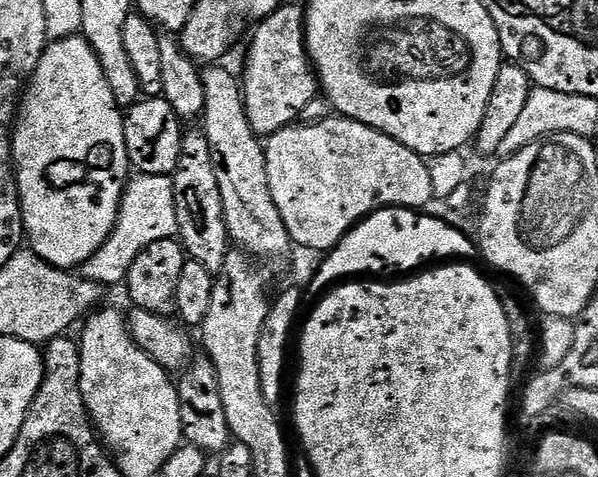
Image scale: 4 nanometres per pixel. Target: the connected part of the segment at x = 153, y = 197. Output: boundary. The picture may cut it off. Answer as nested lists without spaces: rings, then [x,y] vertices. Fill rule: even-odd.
[[[133,175],[127,181],[124,196],[120,199],[120,212],[116,215],[116,225],[112,227],[108,241],[92,257],[91,267],[96,267],[100,272],[127,273],[141,250],[149,248],[159,240],[171,240],[176,235],[176,203],[172,176]]]

